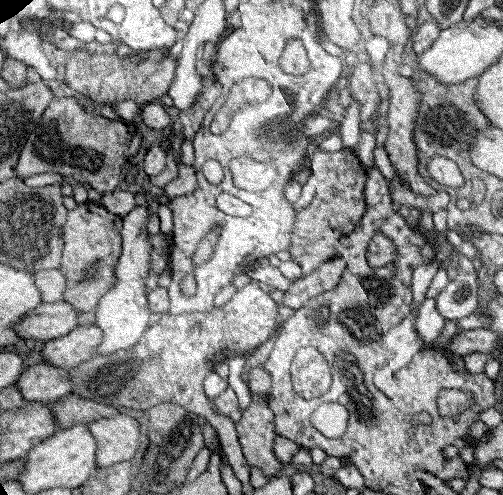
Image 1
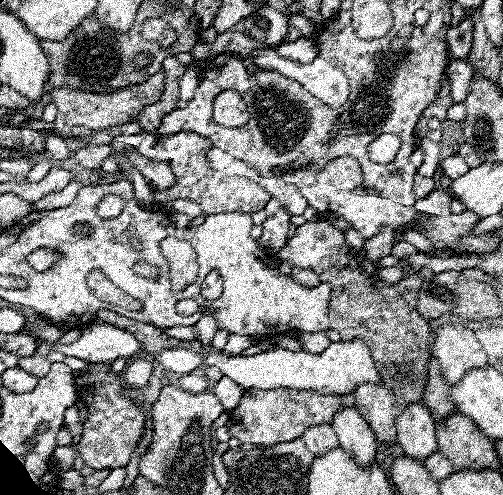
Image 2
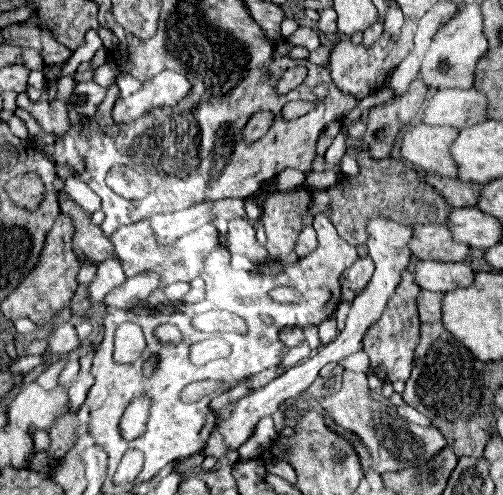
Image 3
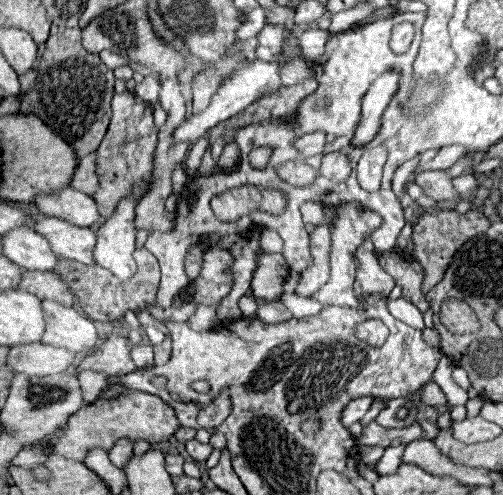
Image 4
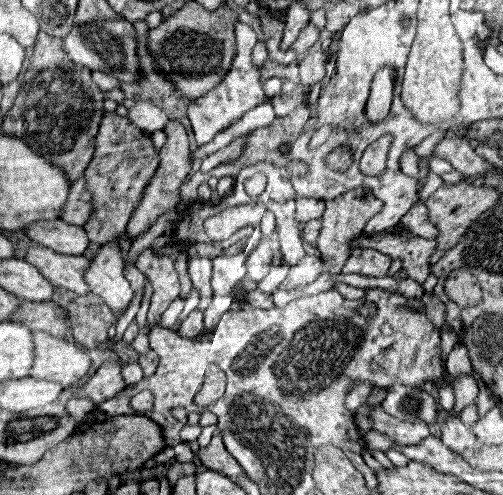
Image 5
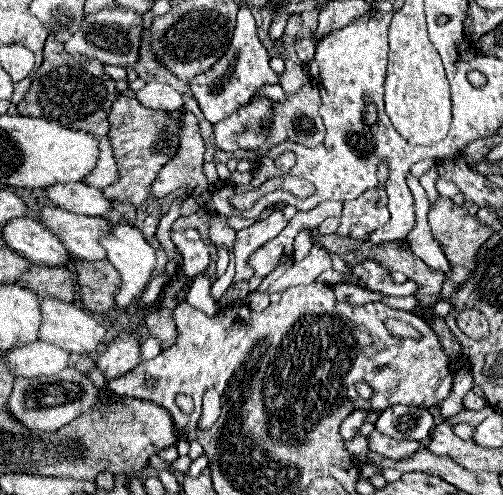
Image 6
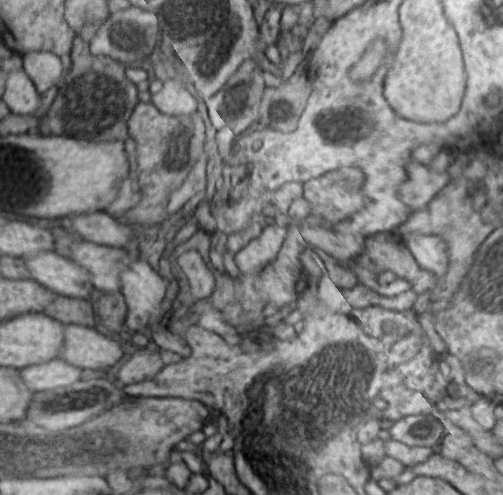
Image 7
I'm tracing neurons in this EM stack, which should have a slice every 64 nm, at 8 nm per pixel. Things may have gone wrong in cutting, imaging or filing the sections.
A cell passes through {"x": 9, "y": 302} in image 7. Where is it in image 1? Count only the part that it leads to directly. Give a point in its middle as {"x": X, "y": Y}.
{"x": 21, "y": 430}

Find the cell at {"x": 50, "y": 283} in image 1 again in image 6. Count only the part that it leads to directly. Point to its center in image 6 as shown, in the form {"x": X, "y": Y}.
{"x": 107, "y": 172}

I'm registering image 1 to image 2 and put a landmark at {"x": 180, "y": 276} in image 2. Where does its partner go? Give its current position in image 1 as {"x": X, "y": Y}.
{"x": 242, "y": 172}

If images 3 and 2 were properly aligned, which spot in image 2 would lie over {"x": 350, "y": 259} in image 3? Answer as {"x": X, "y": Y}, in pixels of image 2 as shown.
{"x": 315, "y": 329}

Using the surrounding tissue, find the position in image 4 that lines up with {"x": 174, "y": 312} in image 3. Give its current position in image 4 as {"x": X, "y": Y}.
{"x": 332, "y": 191}

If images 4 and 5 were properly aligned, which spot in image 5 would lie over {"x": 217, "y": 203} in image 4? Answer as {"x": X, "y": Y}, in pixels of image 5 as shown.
{"x": 211, "y": 221}

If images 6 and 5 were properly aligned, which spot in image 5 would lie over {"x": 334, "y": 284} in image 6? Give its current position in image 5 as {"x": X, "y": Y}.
{"x": 334, "y": 287}

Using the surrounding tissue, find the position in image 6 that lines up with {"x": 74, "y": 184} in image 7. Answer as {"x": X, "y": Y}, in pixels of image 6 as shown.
{"x": 58, "y": 160}

